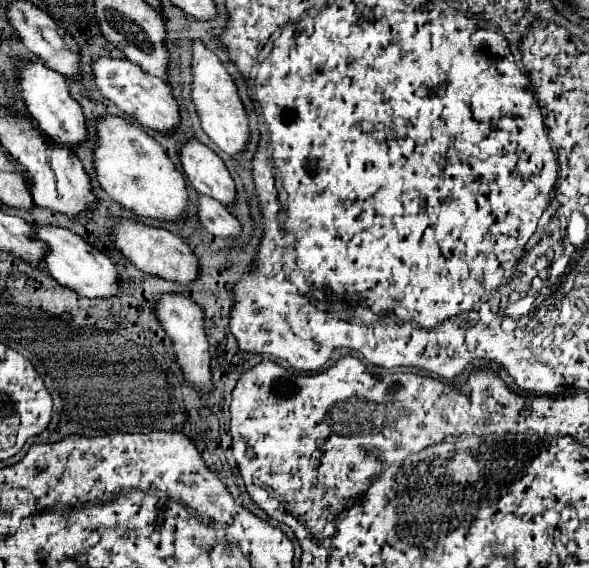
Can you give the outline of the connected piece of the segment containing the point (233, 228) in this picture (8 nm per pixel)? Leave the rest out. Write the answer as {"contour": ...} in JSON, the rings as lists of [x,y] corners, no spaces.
{"contour":[[[199,196],[197,200],[197,216],[201,226],[213,236],[239,236],[241,228],[237,218],[217,200],[209,196]]]}

